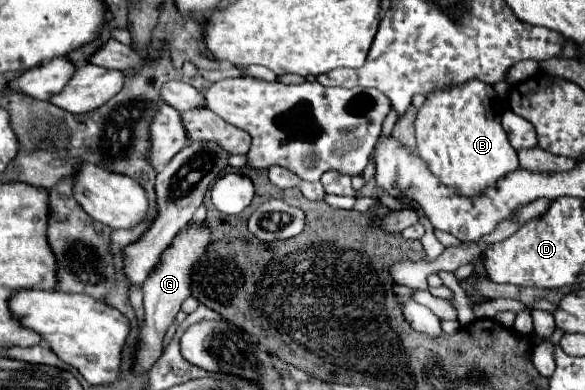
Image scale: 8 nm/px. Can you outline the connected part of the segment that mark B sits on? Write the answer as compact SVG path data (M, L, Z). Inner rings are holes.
M469 81L453 91L437 91L427 97L415 119L417 151L429 171L457 195L473 199L491 187L497 187L507 173L519 169L517 151L513 151L507 133L501 127L501 103L493 85Z

